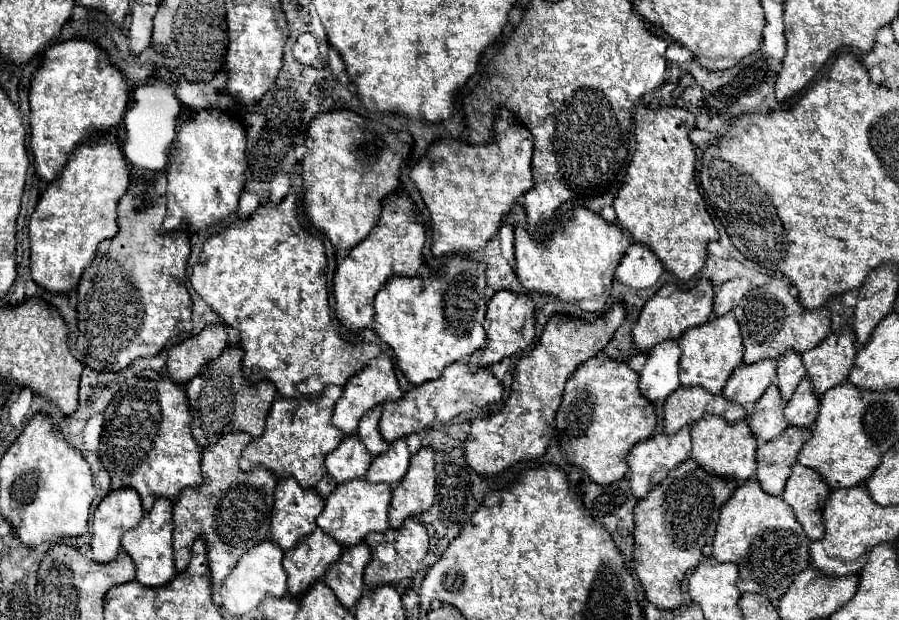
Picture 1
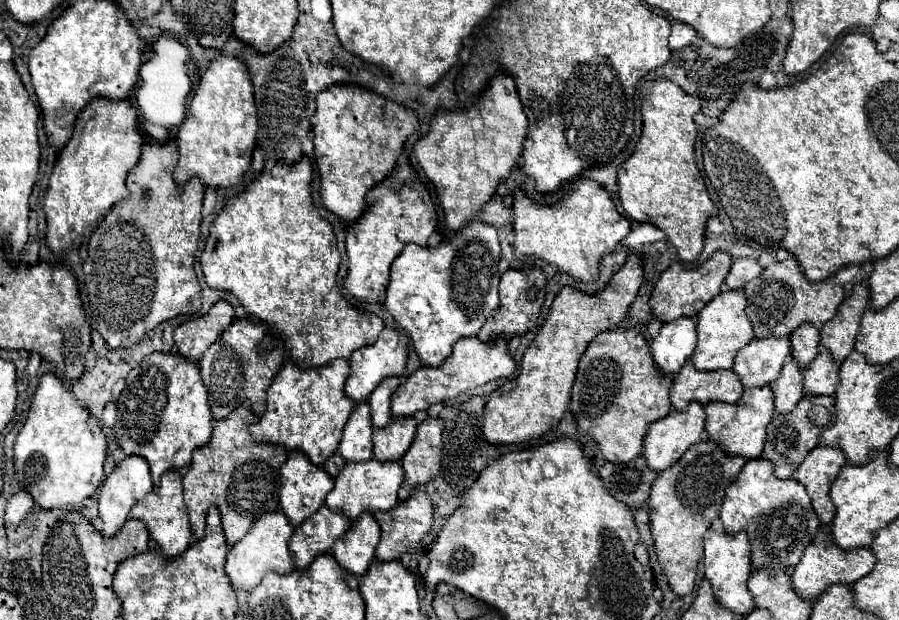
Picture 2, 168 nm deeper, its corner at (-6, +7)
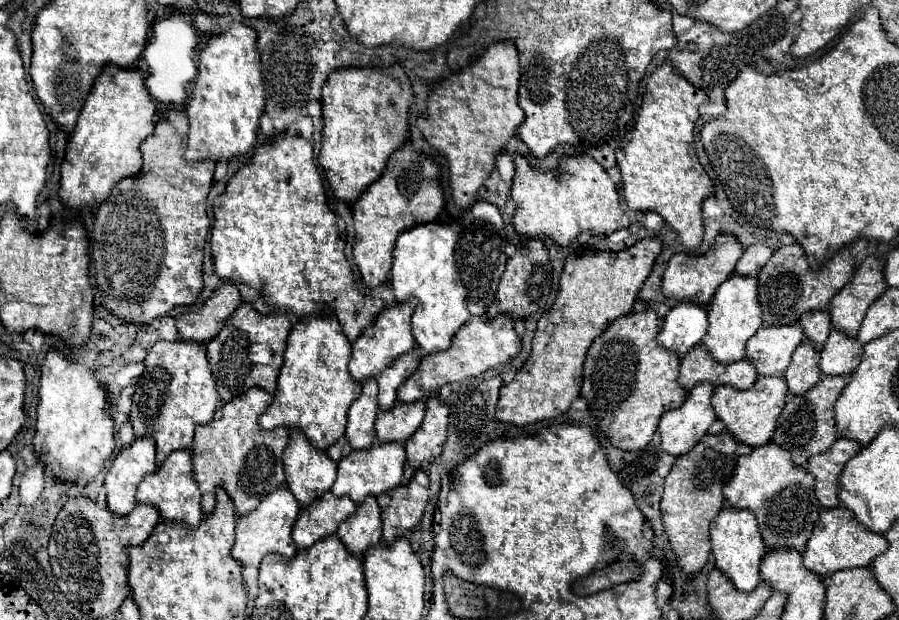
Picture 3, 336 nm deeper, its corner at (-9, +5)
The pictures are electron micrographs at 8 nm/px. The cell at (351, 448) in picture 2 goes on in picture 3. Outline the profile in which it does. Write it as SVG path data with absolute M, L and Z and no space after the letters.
M375 378L363 384L361 396L351 404L347 418L345 438L349 440L353 450L367 450L375 440L375 418L377 418L377 382Z

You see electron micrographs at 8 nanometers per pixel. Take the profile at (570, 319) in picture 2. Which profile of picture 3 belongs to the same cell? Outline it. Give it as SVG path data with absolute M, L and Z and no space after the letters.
M645 238L621 252L585 252L585 258L567 258L551 314L537 322L531 356L515 378L501 388L495 408L499 422L529 426L557 418L569 410L571 402L579 396L583 362L589 346L613 320L631 312L659 252L661 240Z

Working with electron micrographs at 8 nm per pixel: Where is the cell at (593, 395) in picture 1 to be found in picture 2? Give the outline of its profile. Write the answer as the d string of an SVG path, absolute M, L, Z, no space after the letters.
M614 328L614 330L600 332L594 338L594 342L588 346L584 356L580 358L576 382L572 388L572 402L568 410L576 416L578 428L590 434L598 442L606 460L628 462L642 452L642 442L648 432L648 424L664 418L672 410L672 404L668 398L670 386L672 386L672 376L664 376L656 368L644 334L636 328L630 328L630 330Z

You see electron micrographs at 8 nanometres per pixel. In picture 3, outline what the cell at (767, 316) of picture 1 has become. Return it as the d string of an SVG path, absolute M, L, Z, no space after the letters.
M799 244L781 246L771 260L759 272L759 304L763 310L763 326L785 326L795 324L801 314L813 310L827 310L829 302L835 294L851 280L853 276L853 260L851 246L843 248L835 258L827 262L827 266L819 270L811 270L805 258L805 252Z

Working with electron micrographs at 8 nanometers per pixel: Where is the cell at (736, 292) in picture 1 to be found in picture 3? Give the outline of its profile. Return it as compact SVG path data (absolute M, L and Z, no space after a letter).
M755 244L755 246L749 246L741 260L737 262L737 268L735 268L735 274L739 276L757 276L759 270L767 264L767 260L771 258L773 250L769 246L763 246L763 244Z

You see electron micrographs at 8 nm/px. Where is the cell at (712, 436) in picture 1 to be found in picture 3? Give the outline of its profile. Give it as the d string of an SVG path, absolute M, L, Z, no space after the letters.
M761 376L749 390L737 390L737 388L715 388L713 392L713 408L717 418L725 424L727 432L735 436L735 440L759 448L767 444L775 432L775 420L779 412L785 406L787 398L787 384L783 376Z

